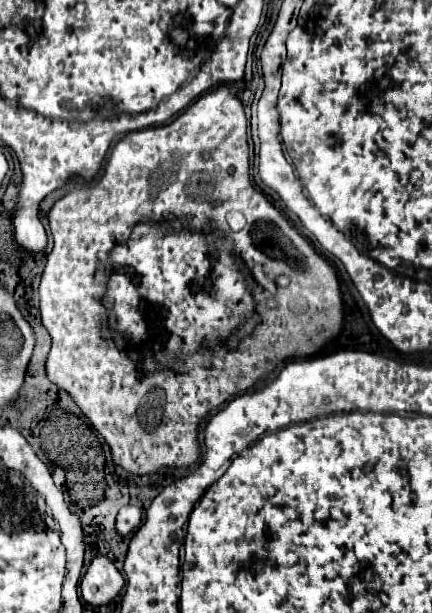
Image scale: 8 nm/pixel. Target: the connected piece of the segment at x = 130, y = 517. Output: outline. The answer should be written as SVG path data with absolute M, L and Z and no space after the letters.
M135 505L121 507L121 509L119 509L119 515L117 515L117 531L119 531L121 535L127 535L127 533L131 533L137 525L141 525L141 509L135 507Z

